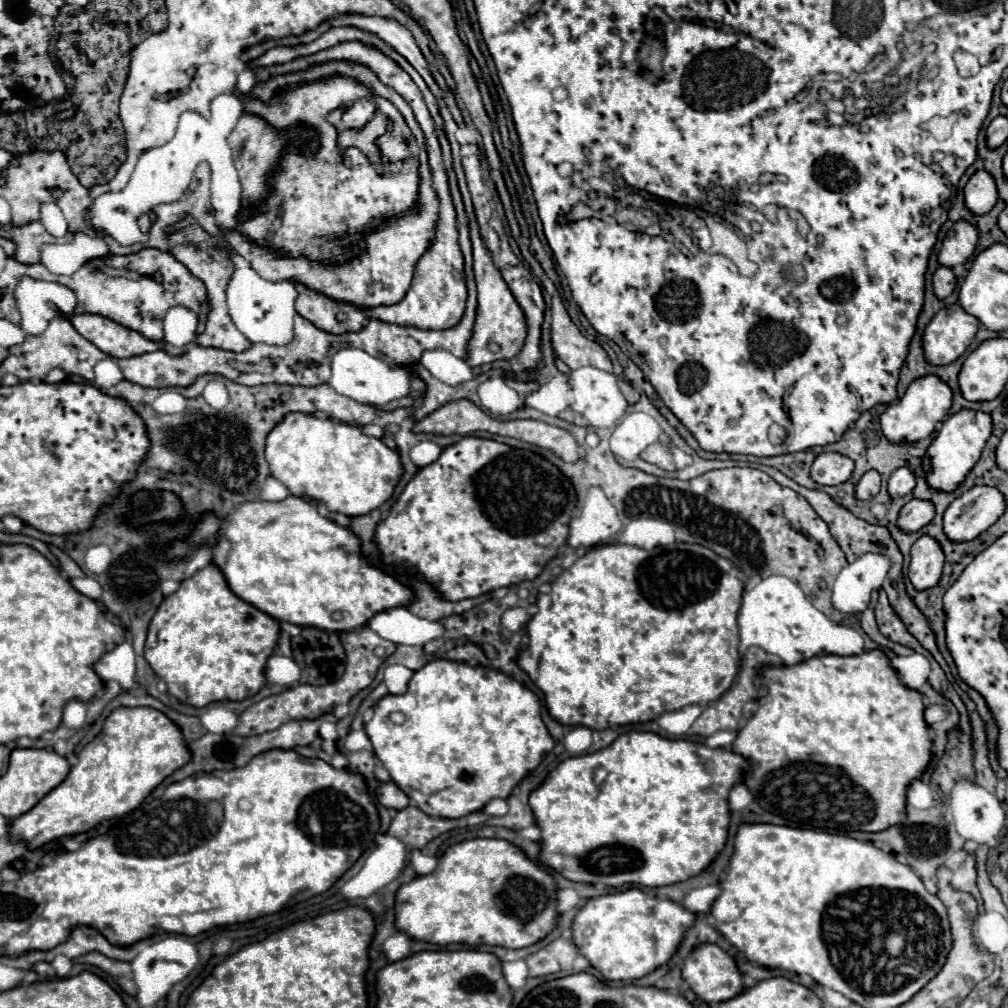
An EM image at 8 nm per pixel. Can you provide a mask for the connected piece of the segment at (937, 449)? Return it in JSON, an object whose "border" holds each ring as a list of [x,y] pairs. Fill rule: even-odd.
{"border":[[[960,410],[958,414],[948,416],[940,430],[938,436],[932,440],[928,446],[922,466],[926,472],[926,482],[930,488],[940,490],[940,492],[952,492],[956,490],[968,476],[968,472],[974,468],[974,464],[980,460],[980,454],[984,450],[984,444],[990,436],[990,416],[984,412],[972,412],[972,410]],[[930,466],[930,470],[928,470]]]}

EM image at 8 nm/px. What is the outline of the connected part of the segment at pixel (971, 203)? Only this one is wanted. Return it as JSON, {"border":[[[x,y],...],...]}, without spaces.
{"border":[[[976,172],[964,186],[964,204],[974,214],[986,214],[994,208],[998,200],[998,192],[994,188],[994,180],[986,176],[986,172]]]}

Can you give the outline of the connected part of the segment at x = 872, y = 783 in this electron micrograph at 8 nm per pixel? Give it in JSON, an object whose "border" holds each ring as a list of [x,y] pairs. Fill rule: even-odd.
{"border":[[[870,650],[870,652],[862,652],[858,656],[834,656],[834,654],[812,656],[794,666],[762,666],[758,672],[758,678],[766,686],[766,696],[762,696],[758,700],[758,710],[746,720],[746,726],[738,732],[732,752],[740,754],[748,762],[750,772],[744,774],[744,784],[750,788],[754,800],[764,810],[768,810],[776,816],[782,816],[800,828],[814,828],[814,830],[822,830],[822,832],[830,832],[830,834],[854,832],[854,830],[880,832],[880,830],[886,830],[886,828],[906,820],[906,788],[914,778],[920,778],[920,774],[928,766],[932,738],[930,738],[928,726],[924,722],[924,696],[920,692],[908,690],[906,686],[900,684],[894,668],[890,666],[890,662],[882,650]]]}

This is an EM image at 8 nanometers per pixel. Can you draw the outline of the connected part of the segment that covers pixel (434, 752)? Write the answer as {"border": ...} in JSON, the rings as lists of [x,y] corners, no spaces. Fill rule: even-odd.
{"border":[[[432,660],[430,664],[426,664],[424,668],[416,670],[412,680],[408,682],[408,688],[404,694],[386,694],[384,698],[378,700],[378,704],[374,706],[374,716],[370,722],[366,722],[366,734],[374,746],[374,756],[380,758],[380,762],[384,764],[384,768],[390,772],[392,782],[396,782],[396,786],[412,800],[412,804],[416,808],[420,808],[422,812],[426,812],[428,816],[440,816],[440,818],[460,818],[464,814],[470,814],[474,810],[480,810],[488,800],[492,798],[508,798],[514,790],[514,786],[530,772],[534,770],[544,754],[548,754],[554,748],[554,740],[550,738],[542,718],[540,718],[540,700],[538,696],[528,690],[526,686],[518,684],[516,680],[512,680],[510,676],[498,672],[492,668],[480,668],[480,666],[468,666],[464,662],[452,662],[452,660]],[[390,712],[402,712],[406,716],[404,724],[394,724],[390,722],[388,714]]]}

